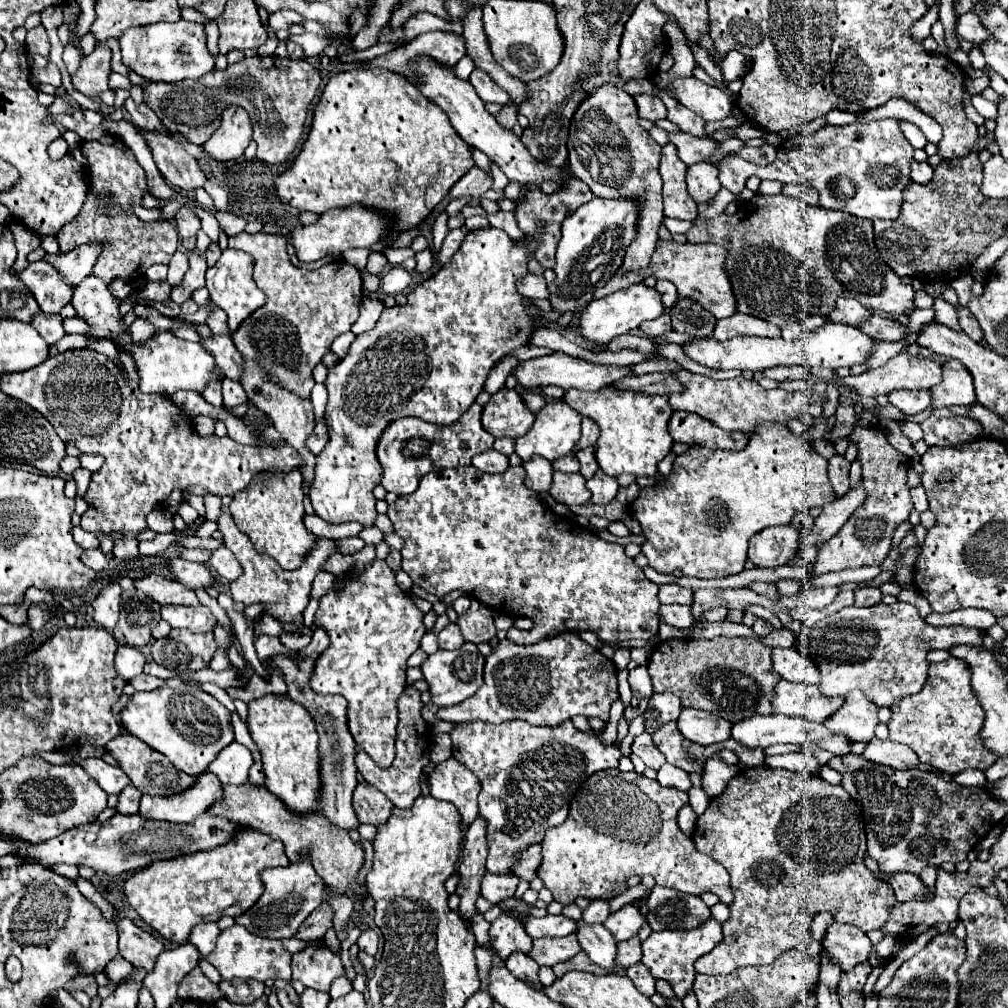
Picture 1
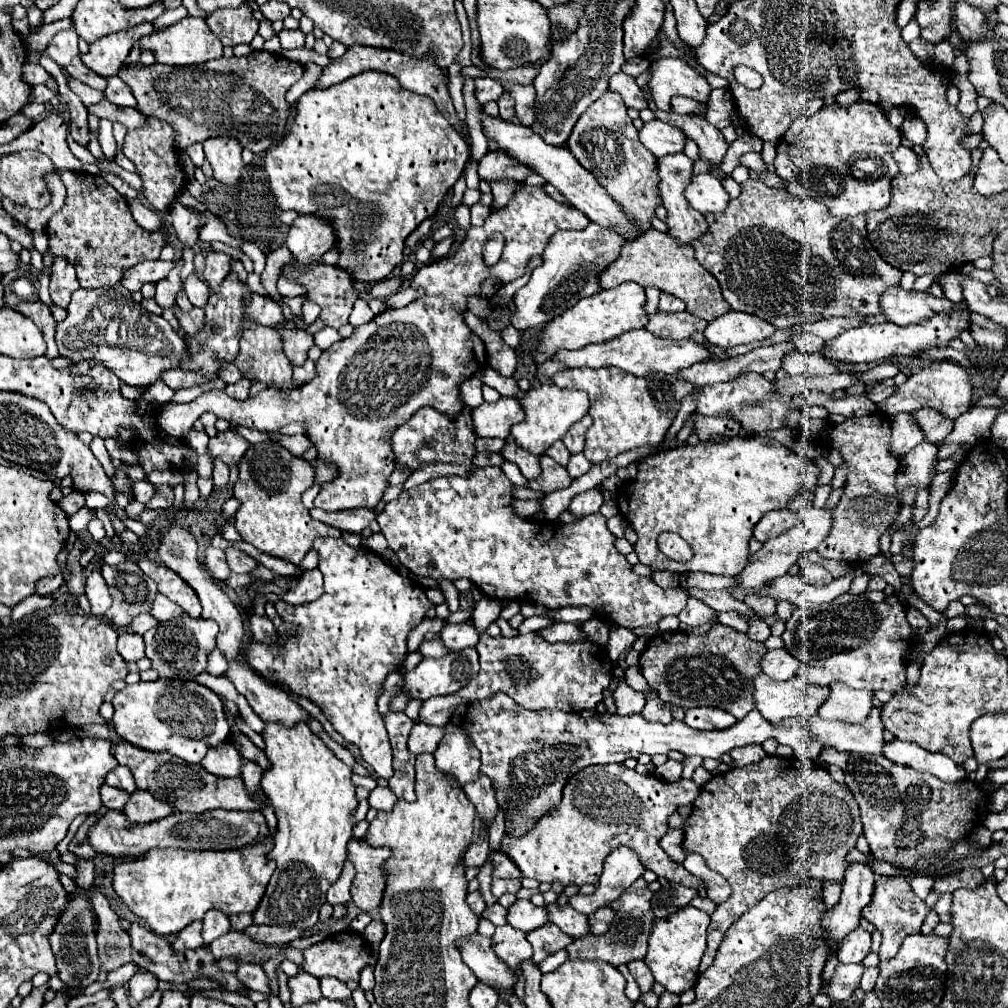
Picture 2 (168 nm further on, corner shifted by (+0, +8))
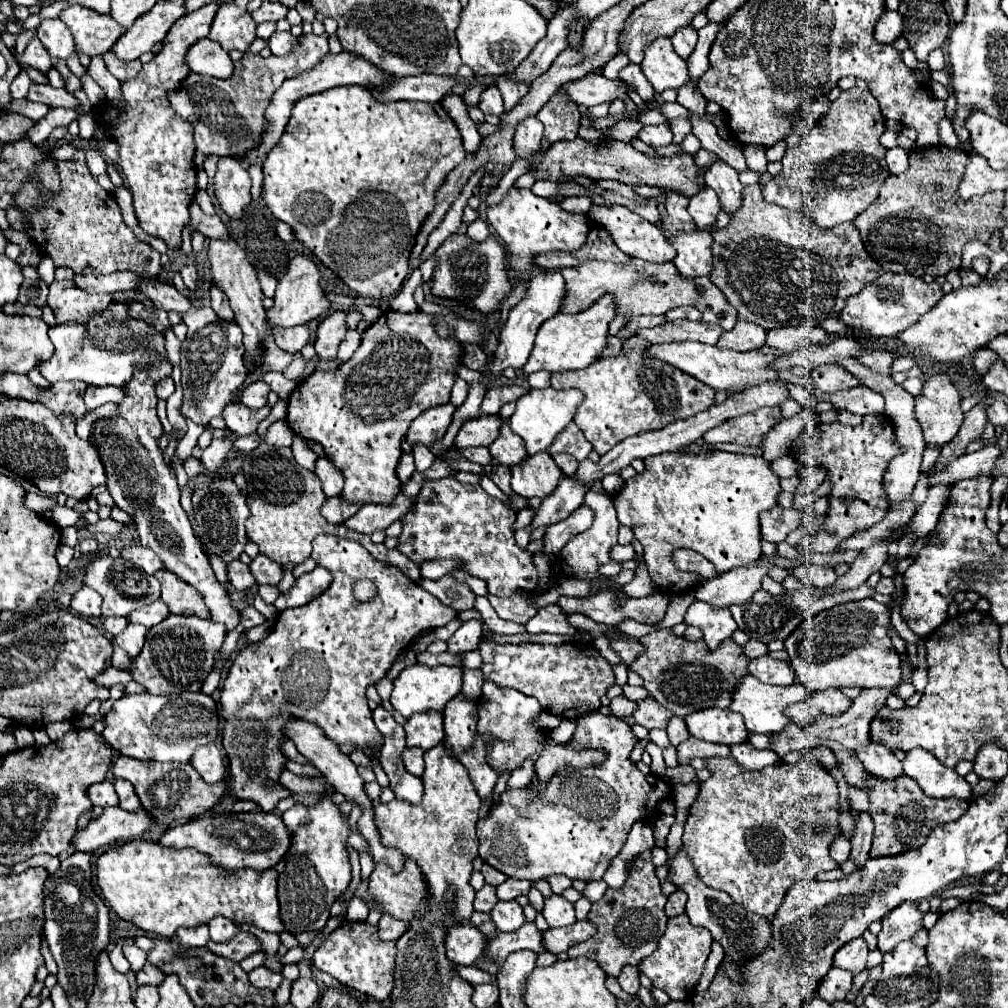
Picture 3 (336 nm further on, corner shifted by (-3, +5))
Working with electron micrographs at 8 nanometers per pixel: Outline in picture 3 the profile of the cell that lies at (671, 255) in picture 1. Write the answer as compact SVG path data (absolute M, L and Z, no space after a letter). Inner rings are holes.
M630 259L628 263L604 263L604 261L586 261L582 263L578 269L562 269L564 279L566 279L566 297L562 303L562 311L564 313L576 313L576 311L584 311L588 309L598 297L602 297L604 293L612 293L618 301L618 313L620 315L664 315L670 309L682 307L682 305L692 305L698 311L702 311L702 321L706 323L714 323L718 327L722 327L724 331L732 329L736 323L736 309L728 303L726 295L712 285L712 281L708 277L694 277L694 281L686 281L686 277L678 277L674 263L650 263L650 261L642 261L642 259Z

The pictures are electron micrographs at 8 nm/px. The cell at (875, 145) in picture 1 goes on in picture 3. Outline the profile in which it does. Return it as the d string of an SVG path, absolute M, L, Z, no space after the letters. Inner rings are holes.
M858 87L842 91L840 97L830 105L828 113L800 137L800 143L786 150L781 160L780 175L761 187L764 200L792 211L800 211L806 217L804 221L810 221L822 229L830 229L844 221L854 221L862 209L878 199L878 189L890 175L886 169L886 147L880 145L880 135L886 131L884 123L886 121L880 113L878 101L870 91L860 91Z

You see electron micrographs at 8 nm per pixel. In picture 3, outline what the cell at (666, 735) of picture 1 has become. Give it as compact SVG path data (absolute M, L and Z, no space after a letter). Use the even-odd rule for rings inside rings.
M654 697L638 701L638 709L634 713L634 719L646 729L666 729L670 717L672 713L666 707L662 707Z

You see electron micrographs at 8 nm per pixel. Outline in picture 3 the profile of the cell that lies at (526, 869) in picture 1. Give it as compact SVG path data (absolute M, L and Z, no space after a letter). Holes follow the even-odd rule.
M486 863L482 865L482 869L480 869L480 871L482 871L482 875L486 877L486 883L488 883L488 885L494 885L494 887L496 887L496 885L500 885L500 883L504 883L504 881L508 879L504 873L500 873L498 869L494 869L494 867L486 865Z

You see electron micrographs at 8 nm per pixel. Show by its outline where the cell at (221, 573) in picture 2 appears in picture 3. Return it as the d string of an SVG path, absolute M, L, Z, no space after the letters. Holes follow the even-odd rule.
M238 559L234 563L230 563L226 569L228 569L228 581L230 581L230 585L234 589L238 589L238 591L252 589L252 585L256 583L254 577L252 577L252 573L250 573L250 569L248 569L248 565L244 565Z

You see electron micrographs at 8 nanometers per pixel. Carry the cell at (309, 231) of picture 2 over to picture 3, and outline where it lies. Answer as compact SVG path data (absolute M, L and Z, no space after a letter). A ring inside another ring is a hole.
M298 253L288 271L284 273L284 277L278 281L278 287L276 287L276 303L268 309L268 323L270 325L282 325L282 327L292 327L292 325L302 325L302 323L308 323L312 319L318 319L322 315L326 315L330 311L330 303L322 291L322 287L318 285L318 267L316 263L308 257L308 255L302 255Z

